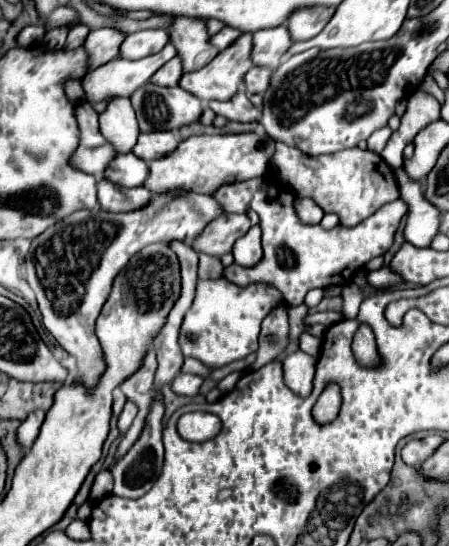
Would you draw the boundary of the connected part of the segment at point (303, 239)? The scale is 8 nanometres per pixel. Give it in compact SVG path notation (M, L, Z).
M268 177L224 183L212 193L212 197L226 213L246 213L248 209L256 211L262 227L262 261L258 261L254 267L242 267L234 263L224 269L224 277L240 287L256 281L270 283L282 293L288 305L300 305L310 289L326 289L330 285L344 287L352 283L352 277L362 271L370 259L384 255L392 247L400 219L406 215L406 203L396 199L382 205L374 215L356 227L336 225L334 229L326 231L320 225L302 223L294 209L294 191L280 183L272 183Z

